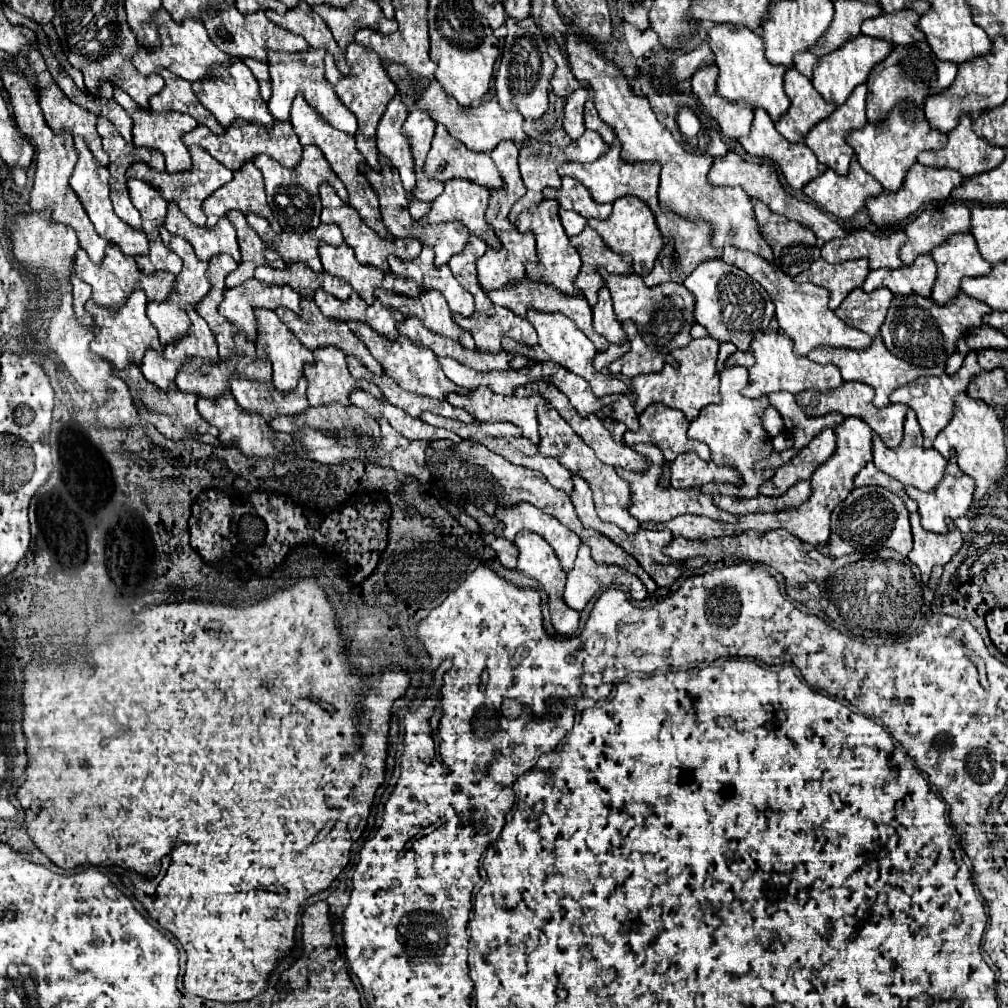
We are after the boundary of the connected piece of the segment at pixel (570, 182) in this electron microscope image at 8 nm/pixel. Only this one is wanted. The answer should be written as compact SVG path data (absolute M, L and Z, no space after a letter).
M563 178L563 186L555 192L555 198L563 210L575 210L583 218L597 218L597 204L583 184L573 178Z

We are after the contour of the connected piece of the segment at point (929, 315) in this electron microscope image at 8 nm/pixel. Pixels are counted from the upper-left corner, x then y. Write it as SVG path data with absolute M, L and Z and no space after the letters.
M963 292L949 304L939 306L931 298L921 296L903 296L893 298L887 318L881 326L883 344L893 352L893 356L917 364L921 368L933 368L937 364L945 364L947 358L957 352L957 340L969 334L973 328L983 326L983 316L989 314L991 308L981 304Z

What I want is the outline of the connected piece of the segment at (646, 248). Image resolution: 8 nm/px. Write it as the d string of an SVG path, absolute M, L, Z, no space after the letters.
M623 196L617 198L613 202L613 212L607 220L589 220L587 222L593 230L597 230L597 234L603 238L603 242L613 250L619 252L619 256L629 256L633 260L633 272L637 272L639 276L645 276L651 272L653 262L657 258L657 254L661 252L665 238L661 236L657 224L655 224L655 216L649 210L649 206L635 198L635 196Z

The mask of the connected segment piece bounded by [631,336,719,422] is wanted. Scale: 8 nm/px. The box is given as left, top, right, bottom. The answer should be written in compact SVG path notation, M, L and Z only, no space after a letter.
M711 336L707 338L699 338L699 340L691 340L685 348L677 348L673 350L673 364L665 364L665 368L657 374L639 374L631 380L633 390L635 390L635 412L641 414L649 404L665 404L669 408L677 408L681 410L687 420L695 420L701 412L703 406L713 404L719 400L719 374L715 368L717 362L717 350L719 344L717 340L713 340Z

